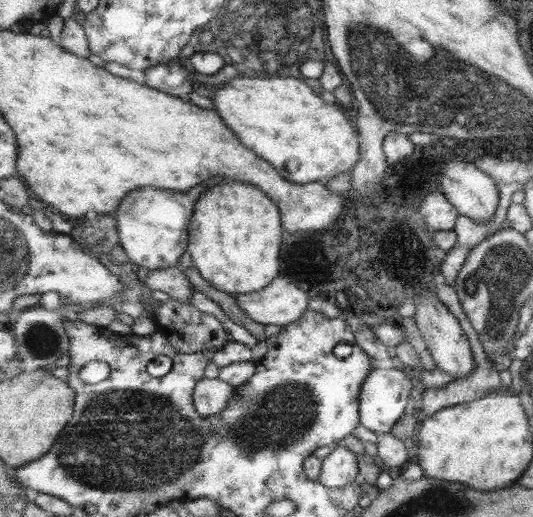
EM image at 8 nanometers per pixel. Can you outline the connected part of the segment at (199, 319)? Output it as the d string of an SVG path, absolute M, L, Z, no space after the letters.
M172 299L170 302L155 304L155 313L153 314L156 331L160 332L182 354L193 354L201 352L202 354L212 355L221 350L228 344L227 331L223 324L213 316L200 312L192 305L187 305Z

